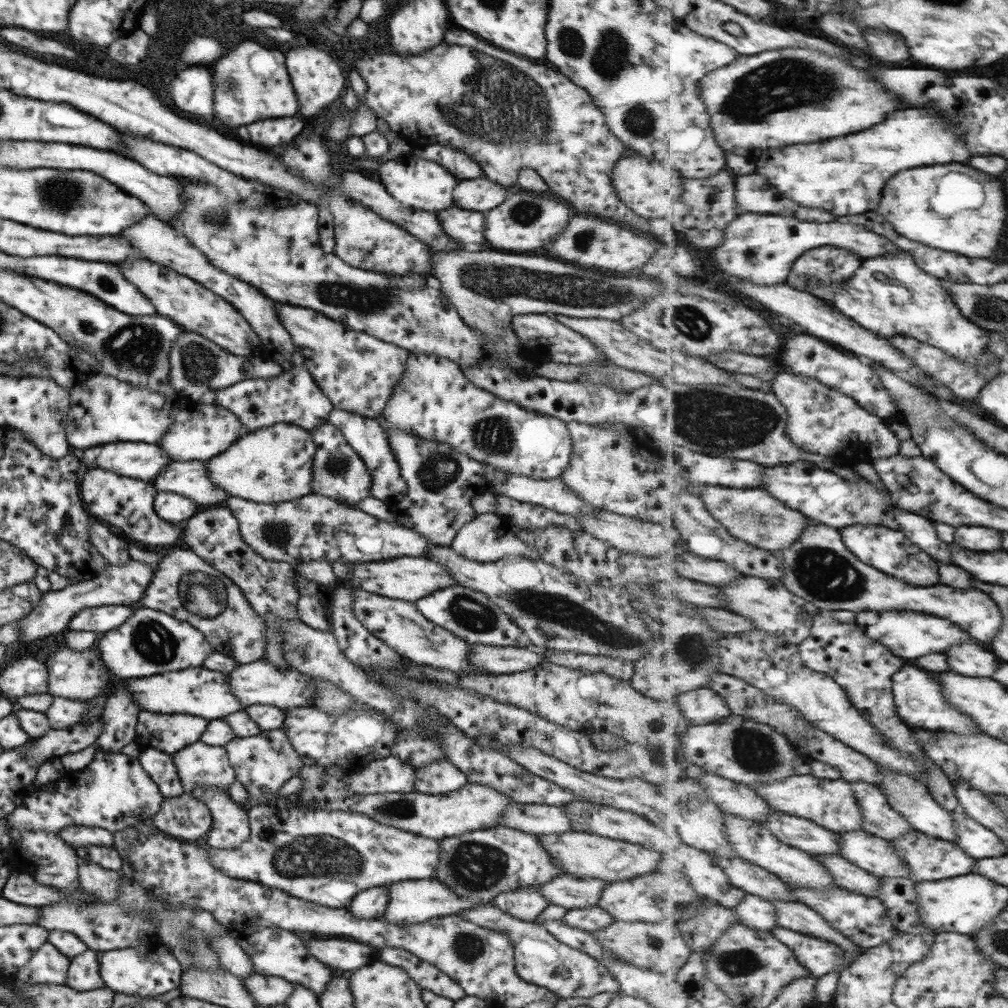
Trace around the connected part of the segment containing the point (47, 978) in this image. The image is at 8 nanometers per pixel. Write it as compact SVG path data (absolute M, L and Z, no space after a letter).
M45 941L31 958L16 972L15 980L34 984L65 985L70 959L63 956L52 944Z

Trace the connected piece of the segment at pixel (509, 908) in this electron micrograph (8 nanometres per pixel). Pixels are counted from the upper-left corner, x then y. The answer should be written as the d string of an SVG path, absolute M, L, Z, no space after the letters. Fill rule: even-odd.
M528 886L500 892L493 899L492 906L507 915L525 922L534 922L536 917L548 906L538 893L538 887Z

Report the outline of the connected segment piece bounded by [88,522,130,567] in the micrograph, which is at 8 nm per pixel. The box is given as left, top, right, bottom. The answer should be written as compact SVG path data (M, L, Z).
M90 522L88 535L97 552L103 556L108 565L117 567L127 563L127 558L130 558L127 553L128 544L109 532L104 525Z

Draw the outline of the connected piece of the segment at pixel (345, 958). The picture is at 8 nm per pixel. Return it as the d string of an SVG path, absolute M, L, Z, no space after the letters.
M317 939L304 942L309 954L337 970L357 970L375 960L376 947L350 939Z

